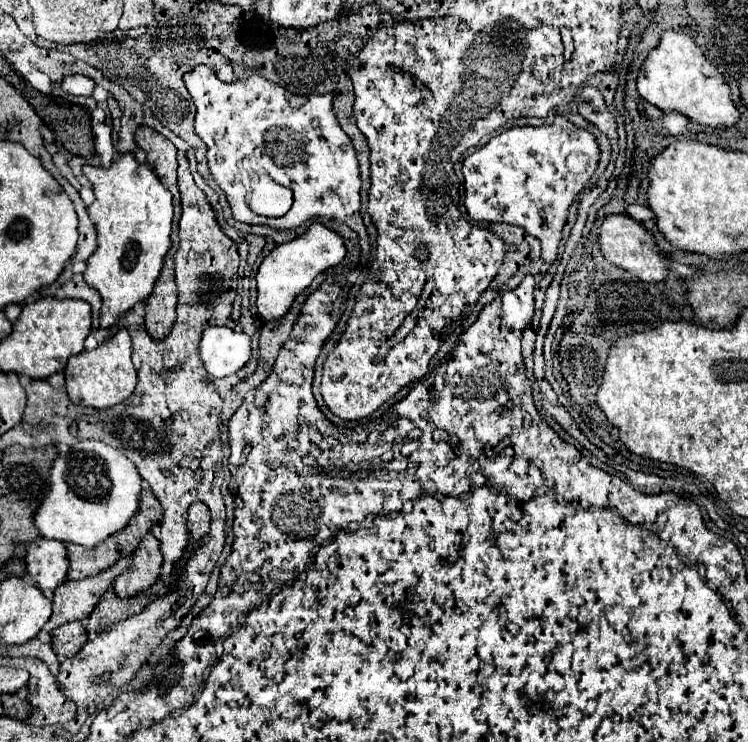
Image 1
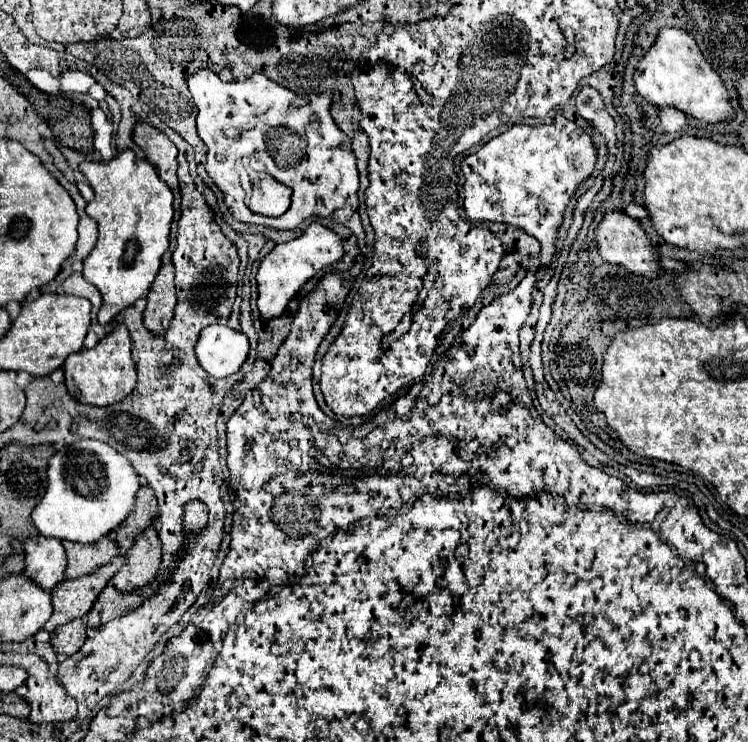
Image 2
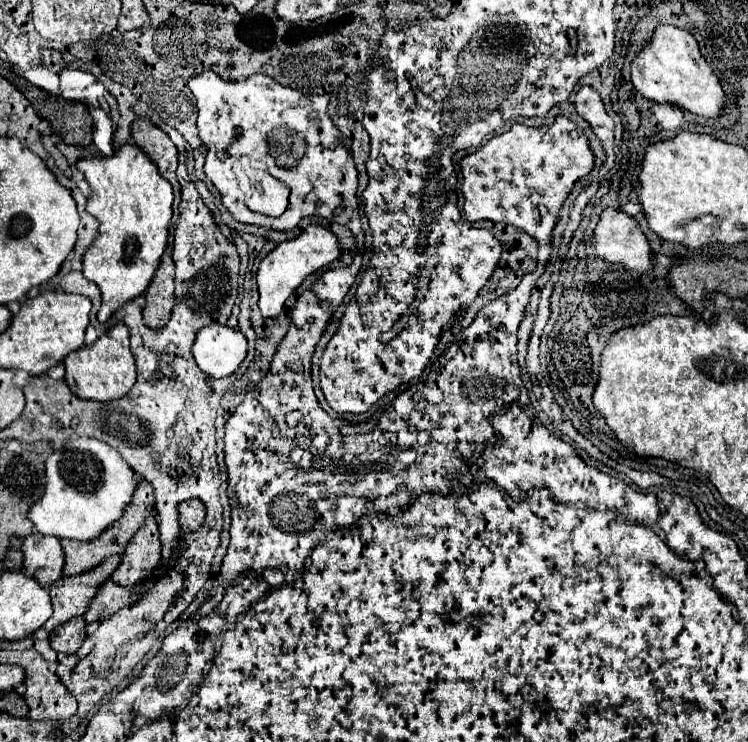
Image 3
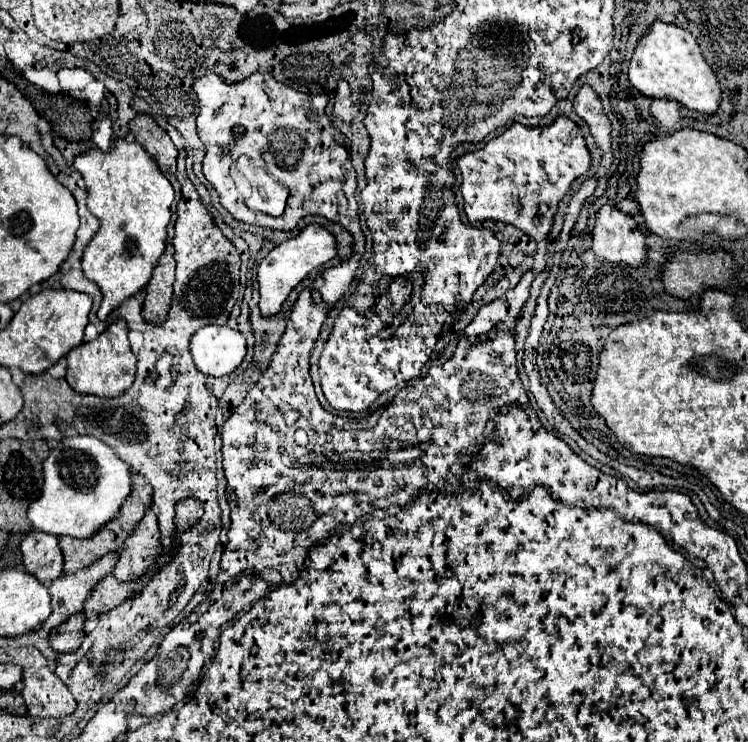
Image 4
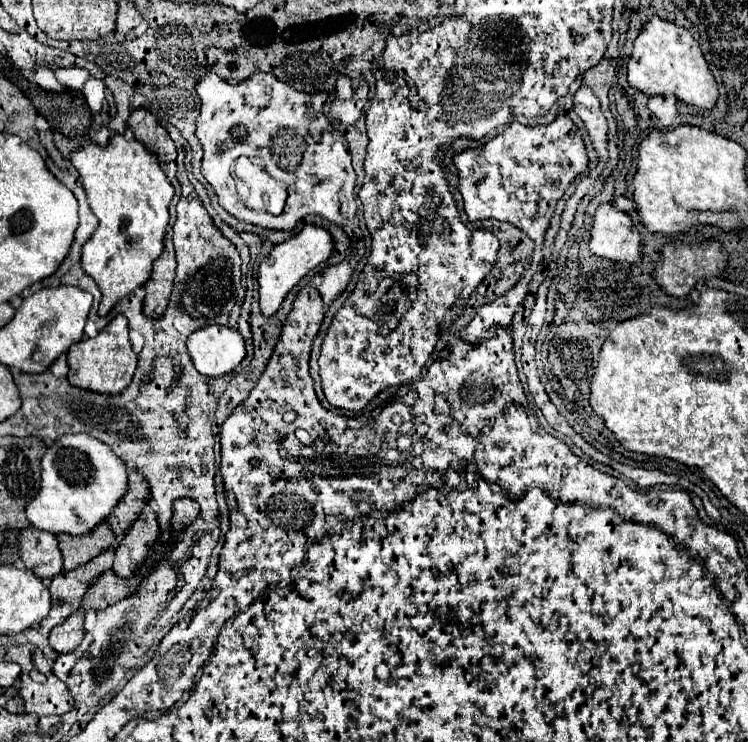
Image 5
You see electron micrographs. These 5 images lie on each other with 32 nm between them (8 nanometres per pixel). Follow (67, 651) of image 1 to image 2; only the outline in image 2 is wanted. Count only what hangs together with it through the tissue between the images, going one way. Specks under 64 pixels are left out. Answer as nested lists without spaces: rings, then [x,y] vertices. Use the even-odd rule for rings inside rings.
[[[82,618],[62,624],[50,634],[52,648],[56,650],[56,654],[64,654],[64,656],[72,656],[74,652],[78,652],[84,640],[86,640],[86,626]]]

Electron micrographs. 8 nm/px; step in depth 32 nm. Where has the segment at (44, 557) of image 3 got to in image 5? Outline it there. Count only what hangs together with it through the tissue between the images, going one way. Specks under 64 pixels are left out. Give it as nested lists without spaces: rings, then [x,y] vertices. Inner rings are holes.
[[[32,526],[22,528],[18,536],[18,554],[24,566],[42,580],[50,580],[62,572],[62,554],[52,532],[40,532]]]

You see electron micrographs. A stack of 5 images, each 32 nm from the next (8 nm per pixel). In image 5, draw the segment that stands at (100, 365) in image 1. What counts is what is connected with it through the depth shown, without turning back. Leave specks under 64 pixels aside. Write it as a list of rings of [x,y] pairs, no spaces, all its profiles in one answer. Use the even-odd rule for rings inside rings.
[[[118,314],[110,324],[106,324],[106,328],[100,330],[96,338],[82,338],[80,342],[76,342],[66,356],[70,366],[68,372],[70,384],[98,394],[112,394],[112,396],[122,392],[130,384],[138,362],[128,336],[128,320],[122,314]]]

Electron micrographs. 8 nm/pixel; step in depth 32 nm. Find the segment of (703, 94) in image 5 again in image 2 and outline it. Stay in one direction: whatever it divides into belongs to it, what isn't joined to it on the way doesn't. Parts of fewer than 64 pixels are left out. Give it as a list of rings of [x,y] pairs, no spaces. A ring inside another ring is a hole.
[[[660,28],[656,42],[640,58],[634,70],[634,84],[640,96],[656,106],[672,106],[704,122],[720,122],[732,118],[732,106],[720,76],[706,62],[696,40],[686,30]]]

